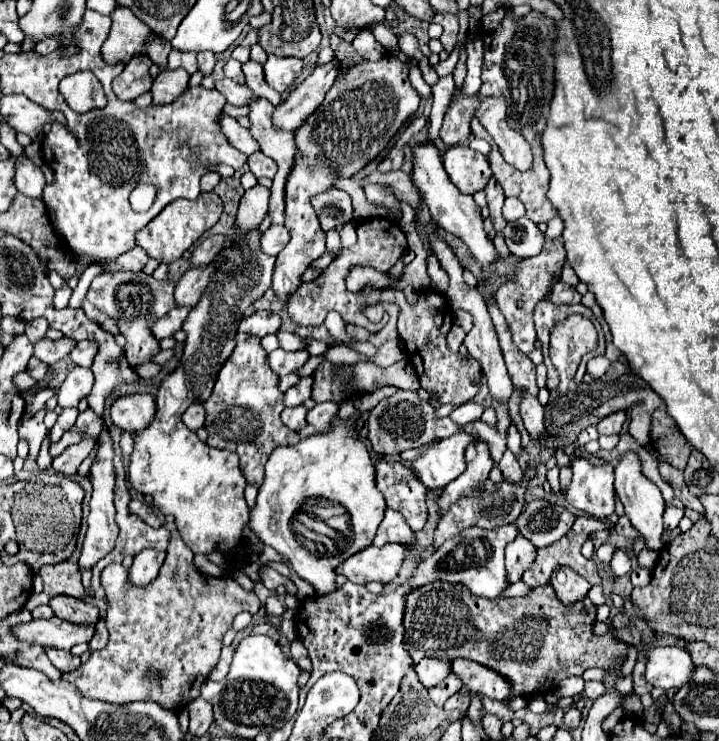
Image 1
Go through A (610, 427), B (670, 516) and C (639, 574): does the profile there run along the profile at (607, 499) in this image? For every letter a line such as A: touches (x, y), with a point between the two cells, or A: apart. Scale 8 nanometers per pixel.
A: apart
B: apart
C: apart

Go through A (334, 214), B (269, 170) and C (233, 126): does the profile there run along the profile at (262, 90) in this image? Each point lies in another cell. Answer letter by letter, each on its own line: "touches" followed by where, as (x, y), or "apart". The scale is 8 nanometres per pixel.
A: apart
B: apart
C: apart

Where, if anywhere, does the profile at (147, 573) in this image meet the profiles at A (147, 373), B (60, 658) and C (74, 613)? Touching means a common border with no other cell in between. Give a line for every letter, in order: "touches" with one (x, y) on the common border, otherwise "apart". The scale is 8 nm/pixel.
A: apart
B: apart
C: apart

